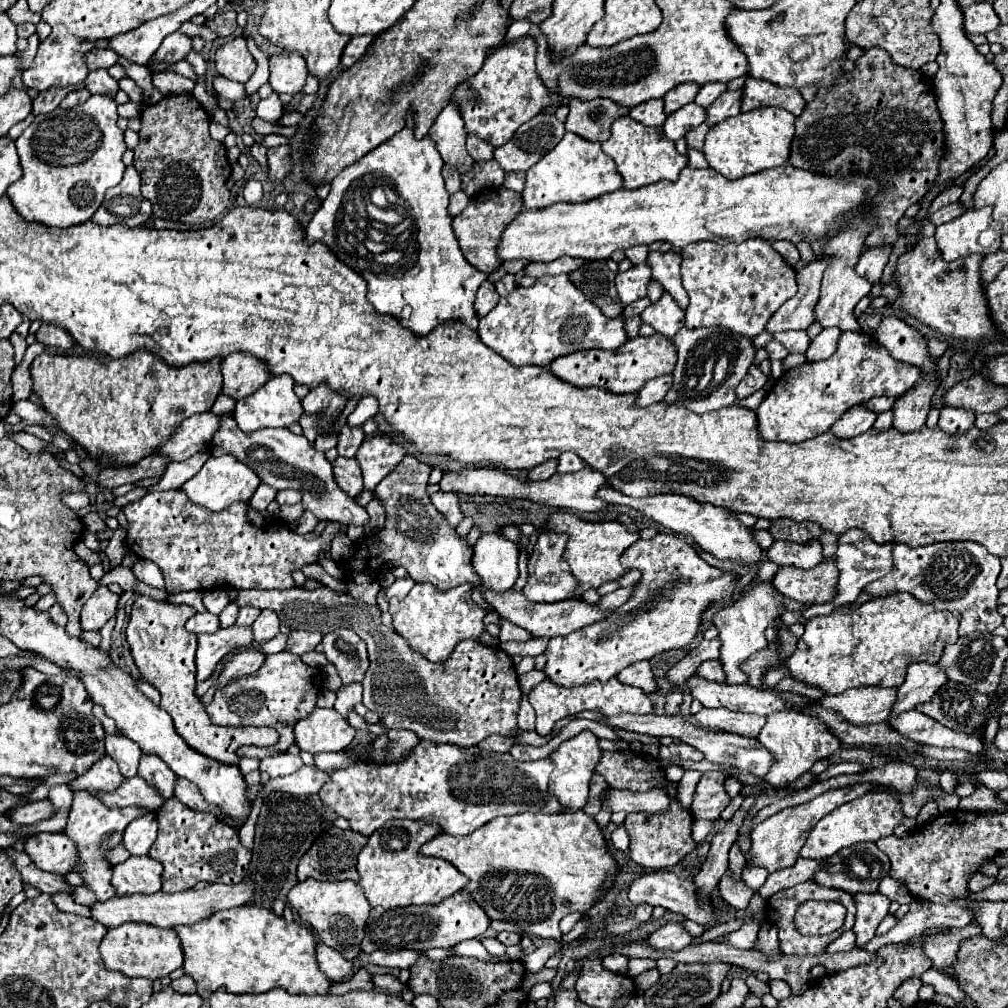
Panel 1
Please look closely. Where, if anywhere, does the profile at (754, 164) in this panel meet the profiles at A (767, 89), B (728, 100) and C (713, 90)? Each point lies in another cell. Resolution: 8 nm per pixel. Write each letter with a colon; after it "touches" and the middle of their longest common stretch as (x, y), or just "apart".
A: touches (770, 106)
B: touches (724, 119)
C: apart

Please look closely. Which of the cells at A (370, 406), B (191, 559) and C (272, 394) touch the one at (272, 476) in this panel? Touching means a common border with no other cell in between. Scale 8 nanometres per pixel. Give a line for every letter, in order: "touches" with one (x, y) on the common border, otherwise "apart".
A: apart
B: touches (338, 522)
C: touches (256, 429)

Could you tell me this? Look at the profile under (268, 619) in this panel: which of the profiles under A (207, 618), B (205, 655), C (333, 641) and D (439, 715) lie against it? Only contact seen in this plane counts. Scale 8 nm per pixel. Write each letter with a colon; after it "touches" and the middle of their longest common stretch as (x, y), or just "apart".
A: apart
B: touches (252, 634)
C: apart
D: touches (274, 612)

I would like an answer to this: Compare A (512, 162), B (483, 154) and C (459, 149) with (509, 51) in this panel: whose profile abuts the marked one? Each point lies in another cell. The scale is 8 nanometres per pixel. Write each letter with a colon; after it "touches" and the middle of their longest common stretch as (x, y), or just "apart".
A: touches (518, 128)
B: touches (482, 138)
C: touches (461, 115)

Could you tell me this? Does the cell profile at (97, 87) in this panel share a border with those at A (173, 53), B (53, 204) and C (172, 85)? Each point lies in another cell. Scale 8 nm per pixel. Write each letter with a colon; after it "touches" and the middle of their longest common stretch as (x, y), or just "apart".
A: apart
B: touches (103, 95)
C: apart

